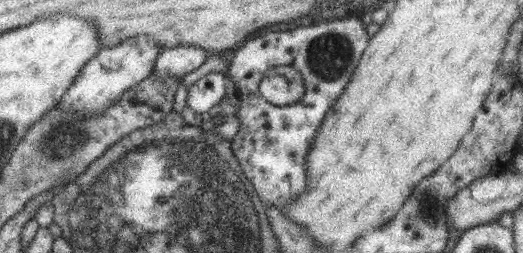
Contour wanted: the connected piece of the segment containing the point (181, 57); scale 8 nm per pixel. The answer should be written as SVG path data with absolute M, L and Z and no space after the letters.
M177 46L163 48L158 52L152 72L156 77L170 76L180 79L198 68L210 55L206 49L198 46Z

